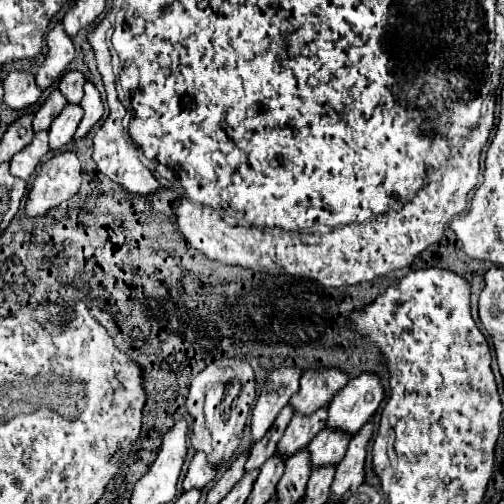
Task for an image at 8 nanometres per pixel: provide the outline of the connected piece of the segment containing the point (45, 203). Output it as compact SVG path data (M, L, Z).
M58 152L42 164L26 198L26 214L42 216L80 190L82 174L74 152Z

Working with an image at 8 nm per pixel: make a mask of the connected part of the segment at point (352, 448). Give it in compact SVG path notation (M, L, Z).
M372 420L358 432L358 436L352 436L346 456L342 462L336 466L336 476L332 482L332 494L338 500L346 500L358 486L364 482L364 462L366 462L366 446L372 438L374 424Z

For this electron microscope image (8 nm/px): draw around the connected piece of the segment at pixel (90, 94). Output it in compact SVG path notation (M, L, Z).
M88 80L88 82L84 84L84 98L82 98L80 106L84 108L84 118L80 120L78 130L76 130L76 134L74 134L76 140L84 138L84 136L90 132L90 128L92 128L92 126L102 118L102 114L104 114L104 106L102 106L102 100L100 100L100 92L98 92L96 86L92 84L92 80Z

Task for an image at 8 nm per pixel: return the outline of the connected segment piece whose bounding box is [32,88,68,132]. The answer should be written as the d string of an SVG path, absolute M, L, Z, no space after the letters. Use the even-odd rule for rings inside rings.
M54 88L52 92L50 92L50 96L42 102L42 106L36 110L36 114L34 114L34 132L40 132L40 130L48 130L50 128L50 124L52 124L52 120L58 116L58 112L66 106L68 102L64 100L64 96L62 96L62 92L58 90L58 88Z

